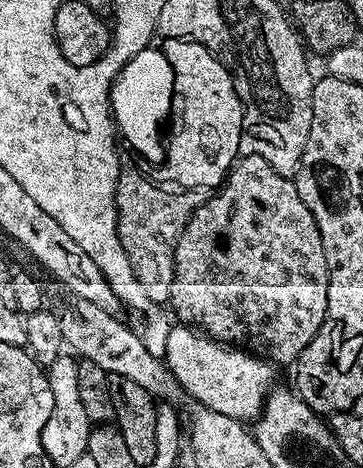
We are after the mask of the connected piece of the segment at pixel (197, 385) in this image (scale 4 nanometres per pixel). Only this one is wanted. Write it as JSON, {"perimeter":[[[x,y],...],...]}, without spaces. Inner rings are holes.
{"perimeter":[[[190,325],[172,326],[167,338],[165,362],[180,388],[186,394],[188,391],[198,406],[240,421],[258,419],[273,390],[271,382],[275,379],[276,368],[268,360],[238,346],[219,343]]]}

